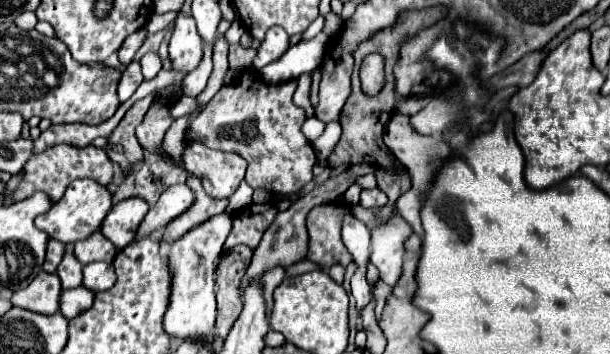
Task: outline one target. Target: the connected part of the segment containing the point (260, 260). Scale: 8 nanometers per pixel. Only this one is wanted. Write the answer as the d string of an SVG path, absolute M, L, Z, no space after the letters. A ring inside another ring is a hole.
M357 164L357 166L351 166L351 168L349 168L349 172L343 172L343 174L335 176L335 178L327 180L325 184L317 186L315 190L311 190L309 194L305 194L303 198L295 200L295 202L291 204L291 208L289 208L289 210L279 212L279 214L277 214L277 218L275 218L275 222L267 228L267 232L265 232L265 236L263 236L261 244L253 250L251 264L247 266L245 278L243 278L243 280L241 280L241 284L239 284L239 294L243 296L243 288L245 288L251 280L255 280L255 276L261 276L261 274L263 274L263 272L267 272L269 268L275 268L275 266L283 266L283 268L285 268L285 266L291 266L293 262L303 260L303 258L305 258L305 254L307 254L307 238L309 238L309 236L307 236L307 232L303 232L303 220L305 220L307 212L309 212L313 206L319 206L319 204L327 204L327 202L337 200L337 196L339 196L339 194L343 194L343 192L345 192L345 190L353 184L355 176L361 176L361 174L373 172L373 170L375 170L375 166L371 166L371 164Z

